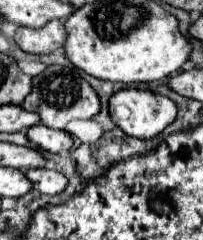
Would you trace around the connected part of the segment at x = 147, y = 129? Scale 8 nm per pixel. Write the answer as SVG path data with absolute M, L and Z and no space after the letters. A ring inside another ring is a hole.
M134 88L110 96L110 118L128 136L148 140L158 136L176 118L176 104L160 94Z

